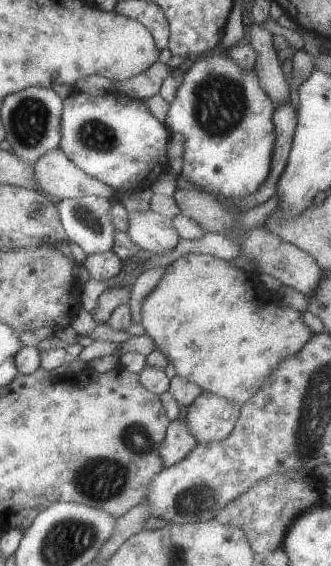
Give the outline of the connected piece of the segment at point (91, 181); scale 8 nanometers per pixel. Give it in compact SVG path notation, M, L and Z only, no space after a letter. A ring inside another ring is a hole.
M58 148L42 154L33 167L36 188L54 201L89 195L111 200L110 186L78 169Z

